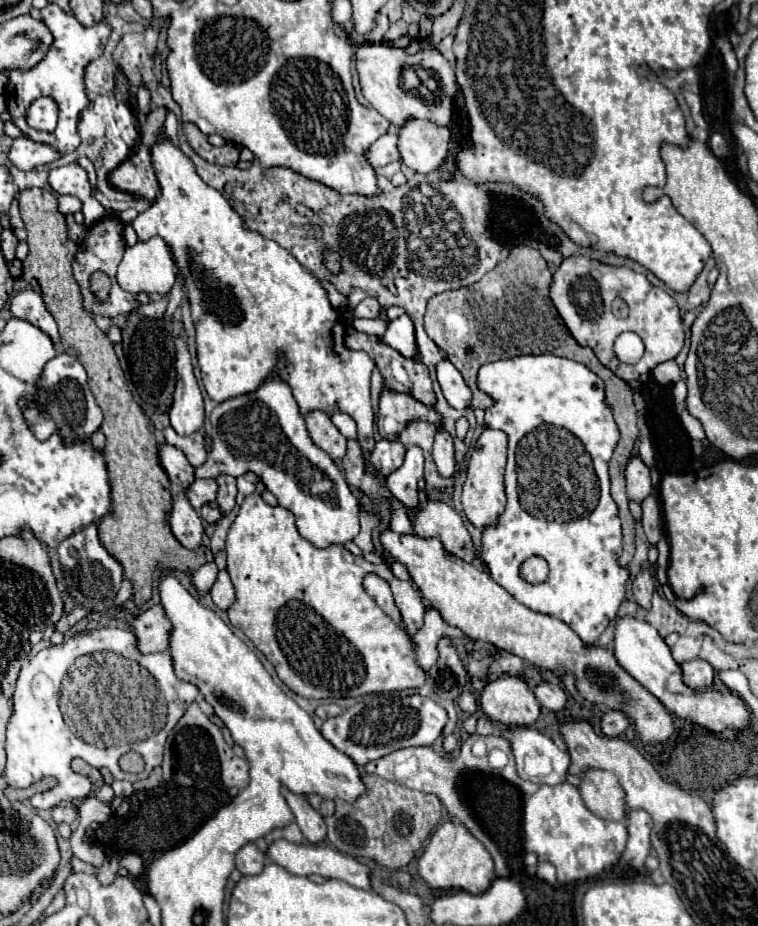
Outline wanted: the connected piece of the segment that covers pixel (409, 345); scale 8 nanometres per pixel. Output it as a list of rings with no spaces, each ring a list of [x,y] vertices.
[[[401,315],[399,319],[389,321],[387,331],[381,335],[381,341],[405,357],[415,357],[415,333],[409,315]]]

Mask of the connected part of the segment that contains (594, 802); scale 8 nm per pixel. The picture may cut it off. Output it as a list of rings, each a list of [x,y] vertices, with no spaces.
[[[585,769],[579,793],[593,815],[599,815],[601,819],[625,819],[627,807],[623,801],[623,789],[613,773]]]

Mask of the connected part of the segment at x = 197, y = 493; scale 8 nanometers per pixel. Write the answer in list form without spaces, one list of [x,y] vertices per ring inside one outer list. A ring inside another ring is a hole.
[[[195,479],[187,489],[183,489],[183,495],[187,497],[189,505],[195,511],[199,511],[205,503],[215,501],[215,495],[217,495],[215,479]]]

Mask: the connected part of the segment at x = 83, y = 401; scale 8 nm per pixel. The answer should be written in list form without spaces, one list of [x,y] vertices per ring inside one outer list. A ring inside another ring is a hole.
[[[59,353],[43,369],[39,401],[47,409],[49,415],[33,415],[33,409],[25,409],[25,405],[21,403],[25,419],[31,427],[31,431],[35,431],[37,439],[47,439],[51,435],[51,419],[55,421],[55,425],[61,427],[67,443],[71,443],[73,439],[81,439],[81,437],[91,437],[91,433],[101,427],[103,413],[101,413],[101,409],[99,409],[99,405],[97,405],[97,401],[89,389],[87,373],[85,373],[83,365],[67,353]]]

